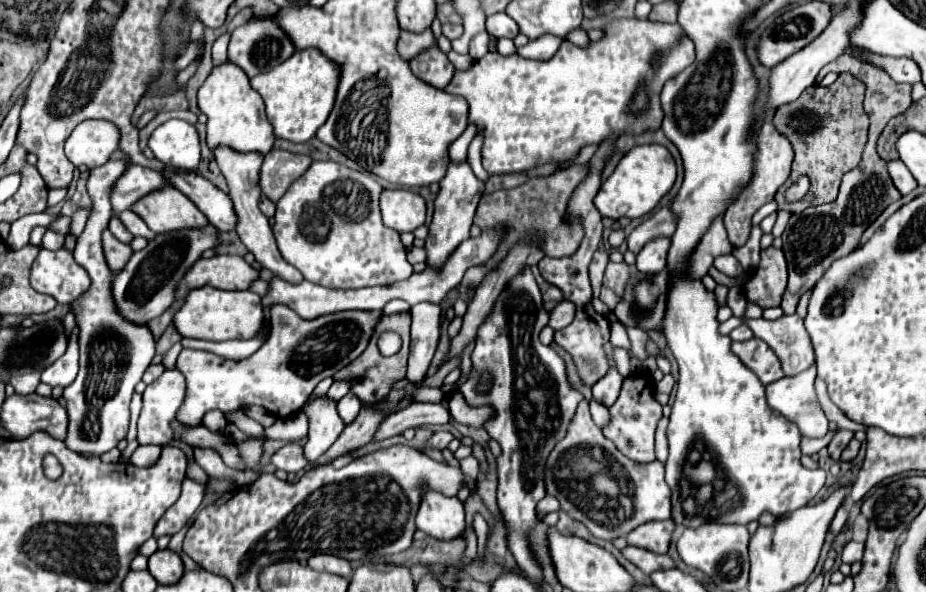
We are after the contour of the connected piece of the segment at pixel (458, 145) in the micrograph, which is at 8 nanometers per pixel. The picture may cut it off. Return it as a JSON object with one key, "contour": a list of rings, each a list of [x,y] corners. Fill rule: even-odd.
{"contour":[[[470,125],[448,149],[448,155],[450,155],[450,163],[462,163],[466,159],[466,151],[468,151],[468,145],[470,145],[470,135],[474,135],[476,129],[474,125]]]}

